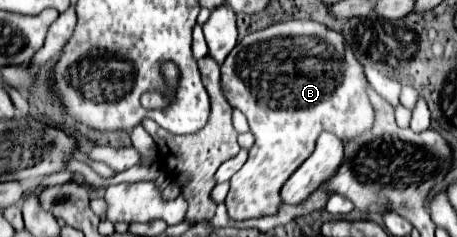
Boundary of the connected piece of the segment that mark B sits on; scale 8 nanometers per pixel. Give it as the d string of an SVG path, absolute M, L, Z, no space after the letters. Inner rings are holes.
M293 19L247 35L235 45L235 49L227 55L225 63L221 65L221 85L231 107L241 109L245 113L251 133L255 135L255 145L249 149L249 159L231 177L231 189L225 199L229 215L237 221L275 215L275 211L281 205L279 191L283 183L313 153L315 141L321 131L331 131L339 139L349 139L367 129L373 119L373 107L365 93L367 79L363 75L363 67L357 63L353 51L345 47L341 33L331 31L315 21ZM275 49L279 49L279 79L275 79L279 81L279 99L273 99L273 79L269 71L269 55L277 53Z

